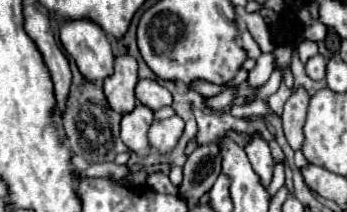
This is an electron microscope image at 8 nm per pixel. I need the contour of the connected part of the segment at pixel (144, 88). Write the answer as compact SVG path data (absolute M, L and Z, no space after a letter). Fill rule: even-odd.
M140 79L138 85L136 85L136 99L150 107L152 111L164 107L164 105L172 105L172 93L162 87L158 81L152 81L152 79Z

